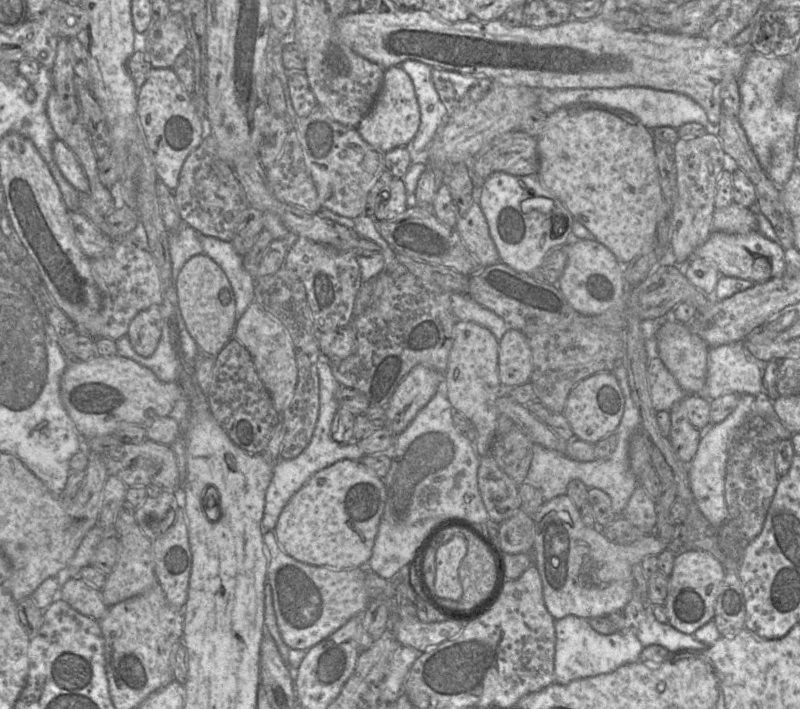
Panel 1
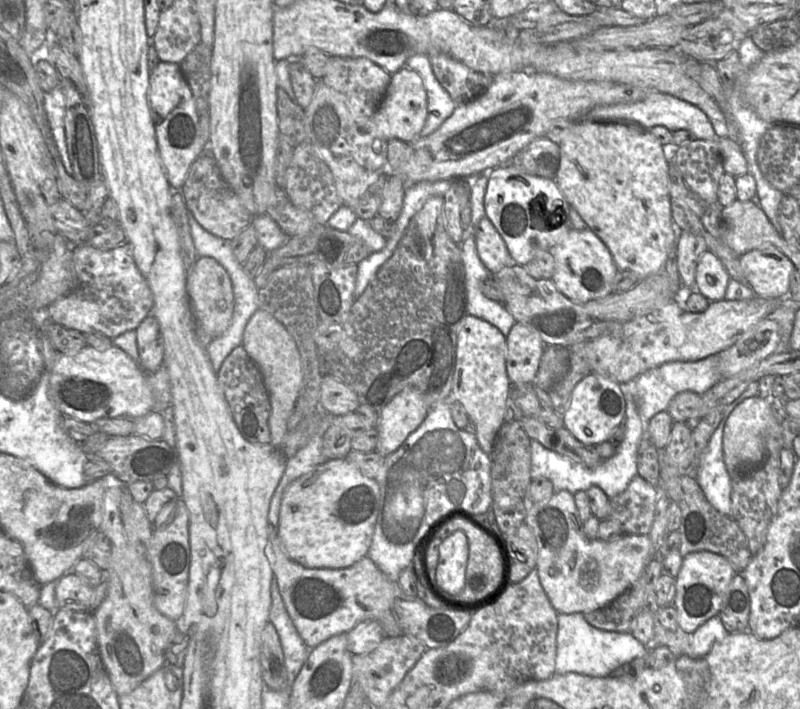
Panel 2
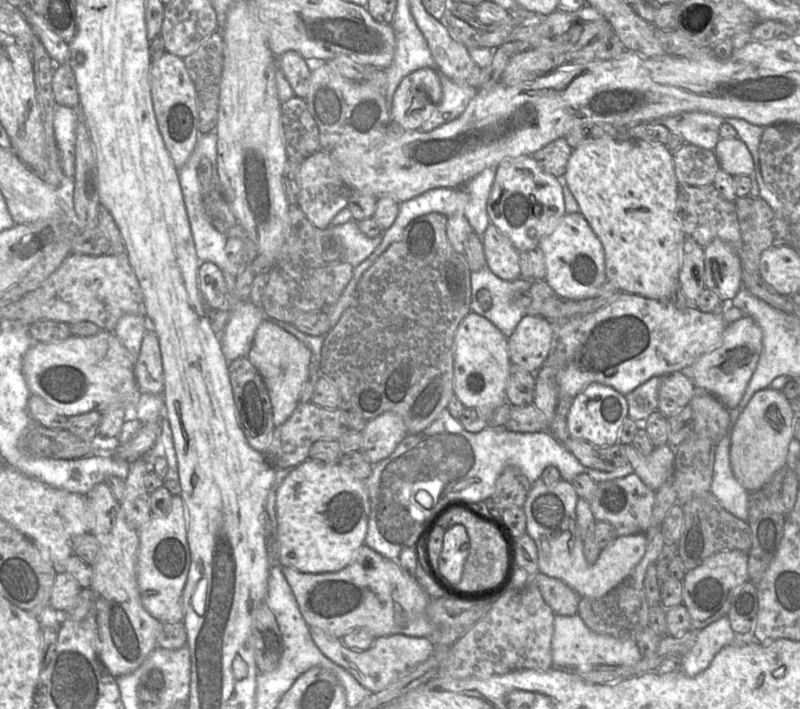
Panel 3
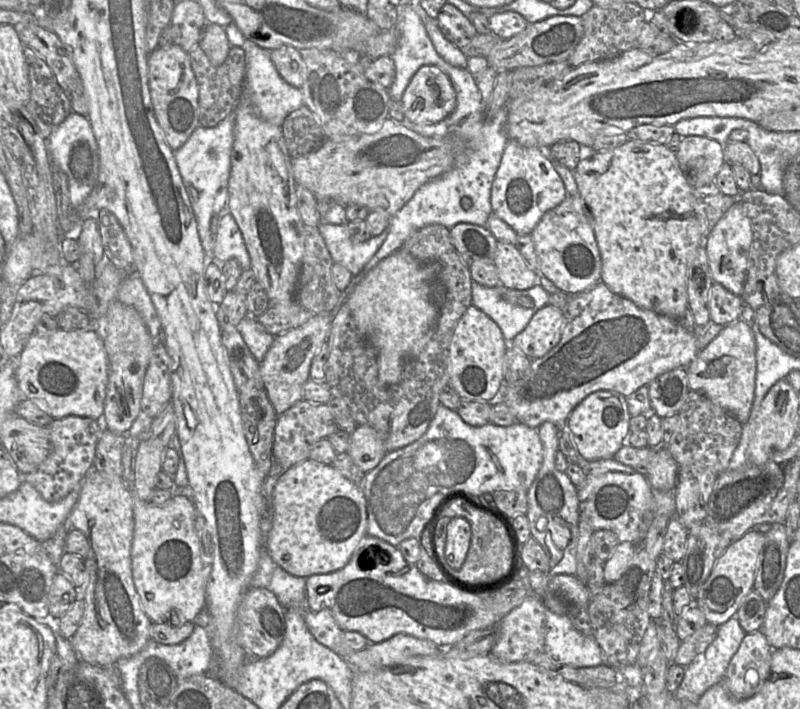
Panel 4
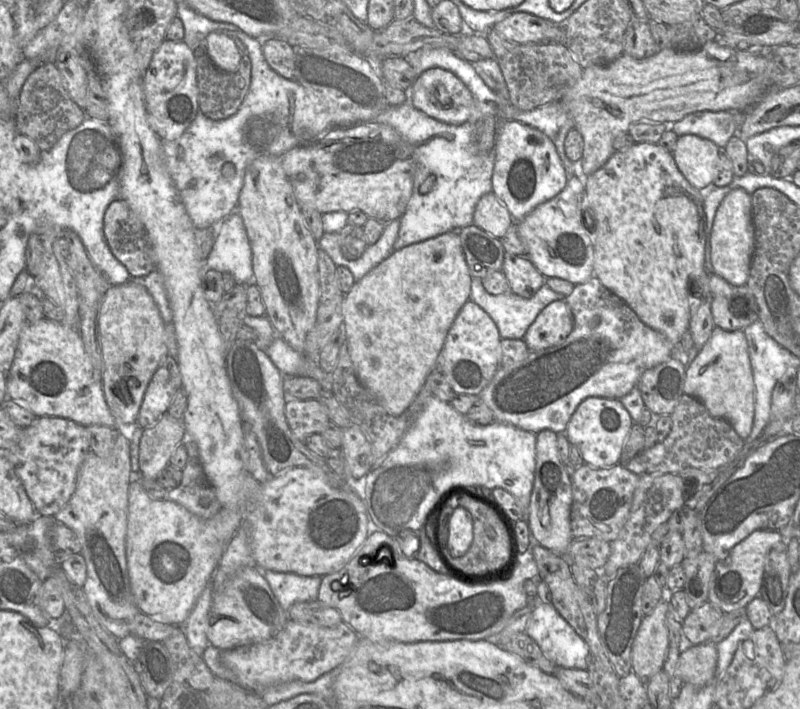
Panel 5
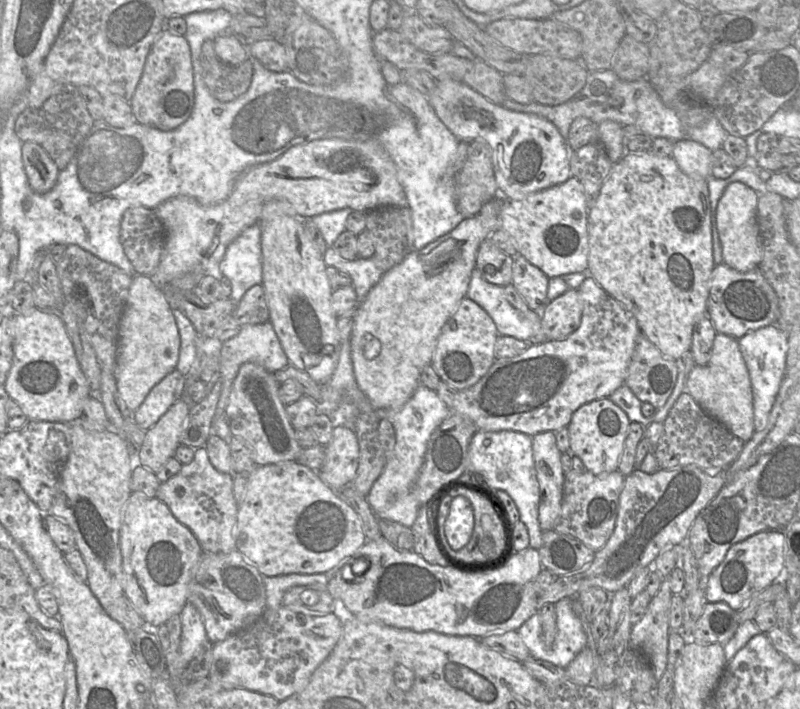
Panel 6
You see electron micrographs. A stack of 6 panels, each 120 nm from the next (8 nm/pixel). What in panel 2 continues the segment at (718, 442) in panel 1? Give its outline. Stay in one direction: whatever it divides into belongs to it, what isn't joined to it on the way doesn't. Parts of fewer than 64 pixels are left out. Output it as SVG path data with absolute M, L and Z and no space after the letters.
M752 382L736 400L723 409L721 422L701 455L696 473L696 480L707 500L721 514L730 517L732 479L724 462L724 427L730 414L739 404L750 397L758 395L758 388L758 382Z

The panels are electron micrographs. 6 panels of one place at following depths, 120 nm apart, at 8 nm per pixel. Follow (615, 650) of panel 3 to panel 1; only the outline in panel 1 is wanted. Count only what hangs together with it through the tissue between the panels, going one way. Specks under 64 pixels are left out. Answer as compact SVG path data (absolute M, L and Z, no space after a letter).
M575 615L555 620L555 631L554 682L560 685L567 685L576 679L611 673L625 664L640 661L644 649L637 635L621 632L603 635L595 631L588 620Z

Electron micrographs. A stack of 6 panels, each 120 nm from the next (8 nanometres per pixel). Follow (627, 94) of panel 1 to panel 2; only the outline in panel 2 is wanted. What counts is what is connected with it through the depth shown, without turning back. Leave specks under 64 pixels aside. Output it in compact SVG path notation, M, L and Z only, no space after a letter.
M651 92L644 99L636 102L599 105L584 116L587 115L591 120L634 122L647 130L654 126L663 126L671 132L683 129L690 133L692 139L716 140L712 124L703 111L688 102L660 92Z

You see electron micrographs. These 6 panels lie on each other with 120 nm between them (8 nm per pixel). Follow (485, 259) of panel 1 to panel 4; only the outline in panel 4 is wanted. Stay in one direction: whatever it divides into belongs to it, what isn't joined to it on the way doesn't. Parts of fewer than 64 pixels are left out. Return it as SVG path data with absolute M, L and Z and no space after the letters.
M498 241L493 263L501 285L526 290L538 283L538 277L527 265L514 244Z

